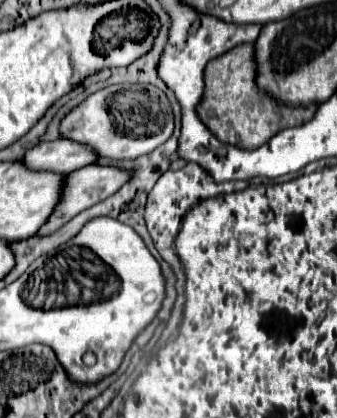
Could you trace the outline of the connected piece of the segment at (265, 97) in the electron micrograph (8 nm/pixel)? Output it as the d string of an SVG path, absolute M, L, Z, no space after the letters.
M242 43L222 53L218 59L212 59L204 71L204 79L206 93L204 101L198 107L200 119L220 141L244 149L256 149L268 143L278 131L310 121L318 109L318 103L310 103L306 107L288 105L258 87L254 43Z

